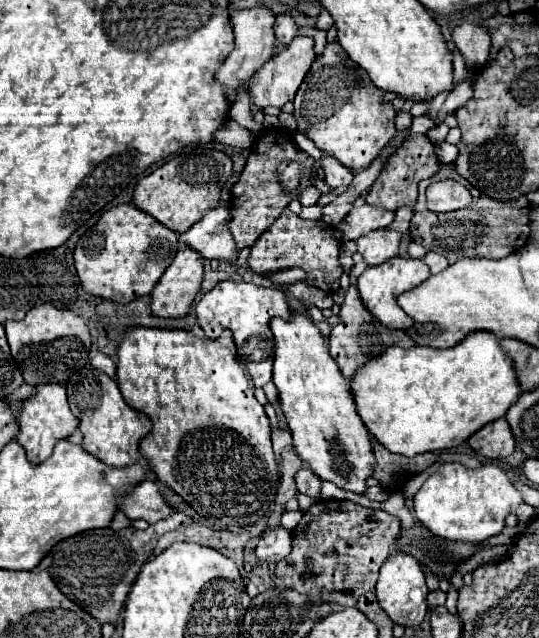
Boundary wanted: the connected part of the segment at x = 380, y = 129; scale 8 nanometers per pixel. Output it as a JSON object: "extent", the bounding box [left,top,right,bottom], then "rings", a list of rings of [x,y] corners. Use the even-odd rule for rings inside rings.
{"extent":[294,41,396,171],"rings":[[[336,41],[328,43],[324,53],[312,63],[294,97],[294,115],[298,131],[352,171],[368,167],[396,133],[396,109],[384,101],[384,91],[372,85],[366,71],[360,69]]]}

